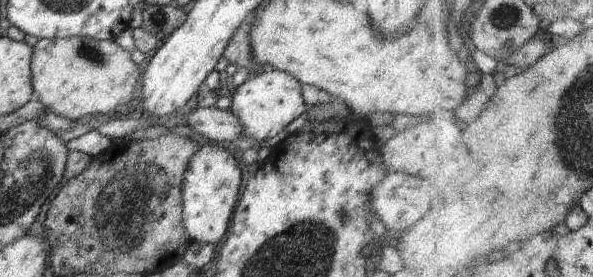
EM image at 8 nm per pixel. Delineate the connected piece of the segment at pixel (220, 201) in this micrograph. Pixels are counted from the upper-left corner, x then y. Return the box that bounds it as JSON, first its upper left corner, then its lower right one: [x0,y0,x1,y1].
[182,145,244,244]

